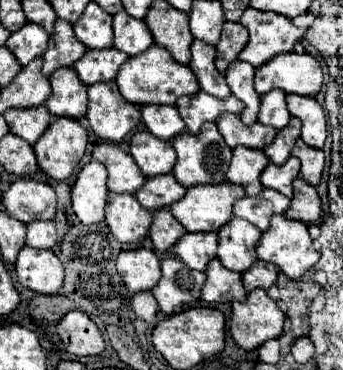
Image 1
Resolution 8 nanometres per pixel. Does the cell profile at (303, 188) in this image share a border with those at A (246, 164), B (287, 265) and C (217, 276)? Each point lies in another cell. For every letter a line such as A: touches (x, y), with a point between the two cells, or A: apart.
A: apart
B: touches (295, 219)
C: apart

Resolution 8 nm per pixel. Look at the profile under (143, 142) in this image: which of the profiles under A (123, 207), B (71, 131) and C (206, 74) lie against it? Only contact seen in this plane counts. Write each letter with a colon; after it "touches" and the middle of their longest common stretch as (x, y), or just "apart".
A: apart
B: apart
C: apart

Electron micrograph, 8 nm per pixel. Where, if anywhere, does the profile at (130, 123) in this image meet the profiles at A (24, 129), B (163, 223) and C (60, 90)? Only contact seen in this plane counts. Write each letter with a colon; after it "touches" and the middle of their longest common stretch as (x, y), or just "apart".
A: apart
B: apart
C: touches (87, 103)

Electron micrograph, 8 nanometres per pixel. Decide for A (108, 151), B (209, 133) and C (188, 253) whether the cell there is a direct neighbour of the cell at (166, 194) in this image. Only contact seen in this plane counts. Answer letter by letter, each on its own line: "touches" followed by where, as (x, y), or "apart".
A: touches (140, 186)
B: touches (177, 180)
C: apart

